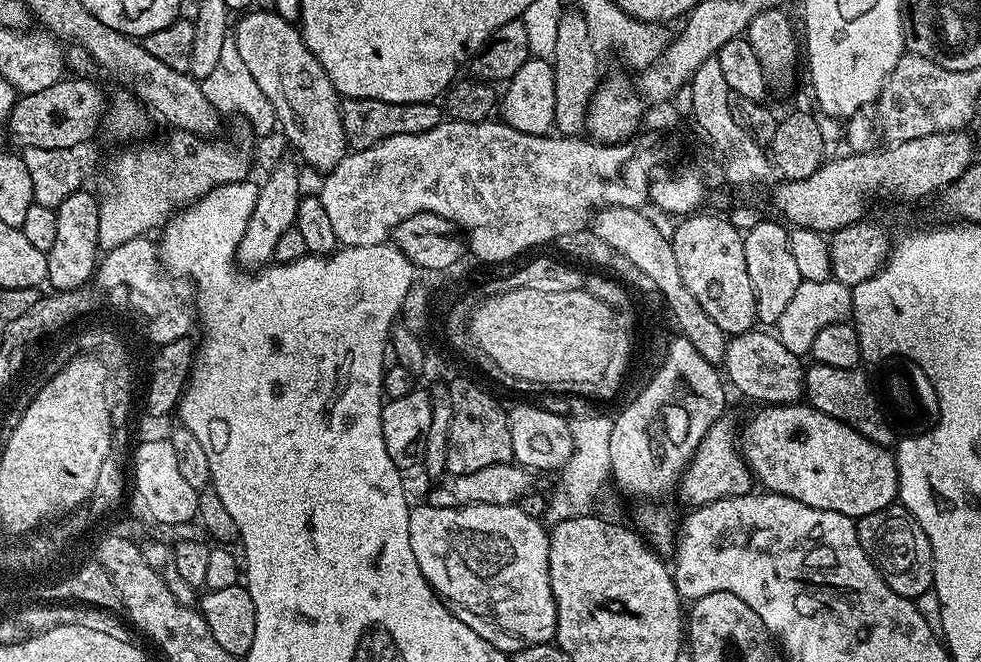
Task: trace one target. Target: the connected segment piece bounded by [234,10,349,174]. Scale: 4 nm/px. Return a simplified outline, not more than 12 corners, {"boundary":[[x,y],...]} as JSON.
{"boundary":[[296,24],[234,39],[285,141],[320,174],[349,151],[342,97]]}

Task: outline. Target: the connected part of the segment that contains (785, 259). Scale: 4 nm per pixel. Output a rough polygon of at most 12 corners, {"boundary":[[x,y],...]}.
{"boundary":[[789,229],[743,233],[756,319],[775,326],[801,281]]}

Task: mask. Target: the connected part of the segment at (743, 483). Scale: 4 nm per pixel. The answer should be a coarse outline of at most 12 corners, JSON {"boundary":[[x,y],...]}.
{"boundary":[[719,416],[678,481],[689,509],[753,491],[738,424]]}

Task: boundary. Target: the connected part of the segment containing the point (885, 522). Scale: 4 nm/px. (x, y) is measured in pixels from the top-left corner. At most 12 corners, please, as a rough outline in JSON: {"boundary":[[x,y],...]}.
{"boundary":[[899,503],[859,517],[894,594],[932,588],[930,538]]}

